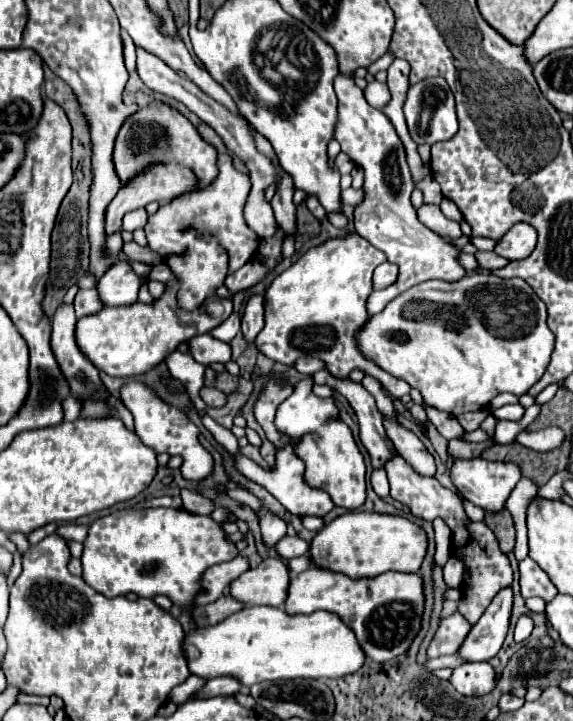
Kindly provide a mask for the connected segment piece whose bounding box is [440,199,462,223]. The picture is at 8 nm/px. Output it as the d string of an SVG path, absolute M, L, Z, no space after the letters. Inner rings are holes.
M444 199L444 201L442 201L440 211L442 211L448 219L452 219L452 221L456 221L456 223L460 223L460 221L462 221L462 213L460 213L460 211L458 211L458 207L456 207L452 201L448 201L448 199Z

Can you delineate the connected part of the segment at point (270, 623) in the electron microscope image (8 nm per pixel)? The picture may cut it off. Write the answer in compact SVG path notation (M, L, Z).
M244 607L222 623L196 629L186 635L184 651L194 675L210 679L232 675L244 687L276 679L340 679L358 671L366 653L358 645L354 631L330 611L310 615L288 615L280 607Z

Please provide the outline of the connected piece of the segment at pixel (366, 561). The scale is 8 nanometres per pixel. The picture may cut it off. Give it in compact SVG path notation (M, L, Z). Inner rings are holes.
M348 511L328 523L310 543L310 557L318 567L340 571L352 579L376 577L386 571L416 573L426 557L426 531L406 517L370 511Z

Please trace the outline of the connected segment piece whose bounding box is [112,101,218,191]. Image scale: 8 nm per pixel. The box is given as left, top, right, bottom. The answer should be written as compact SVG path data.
M152 101L150 105L138 109L134 115L130 115L124 121L116 137L112 161L122 185L126 185L132 177L142 173L146 167L158 163L180 163L192 167L198 179L196 191L202 191L218 177L218 165L216 165L218 151L212 145L204 143L204 139L200 139L194 125L178 109L174 109L164 101Z

